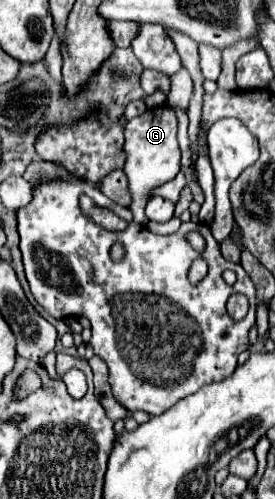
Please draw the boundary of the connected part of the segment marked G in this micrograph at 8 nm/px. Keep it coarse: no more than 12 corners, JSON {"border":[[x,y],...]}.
{"border":[[170,106],[126,122],[130,210],[148,224],[152,188],[180,172]]}

